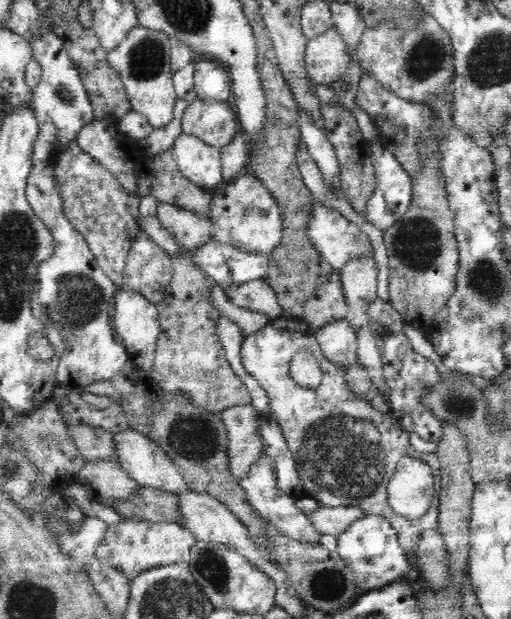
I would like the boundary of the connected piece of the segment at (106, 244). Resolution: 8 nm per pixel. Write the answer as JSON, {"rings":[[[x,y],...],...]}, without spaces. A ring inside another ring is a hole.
{"rings":[[[75,141],[58,155],[54,175],[63,201],[64,217],[80,235],[84,236],[98,265],[120,288],[124,279],[126,258],[136,234],[141,231],[139,223],[141,198],[131,194],[115,175],[97,163],[89,154],[84,154]]]}

